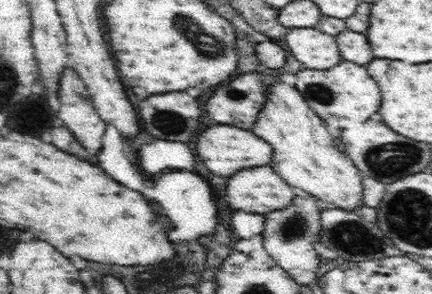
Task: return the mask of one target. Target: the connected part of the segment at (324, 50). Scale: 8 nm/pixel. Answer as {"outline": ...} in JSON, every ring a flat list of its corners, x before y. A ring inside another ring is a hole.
{"outline":[[315,27,291,28,282,38,292,56,311,69,330,68,342,60,336,41]]}

